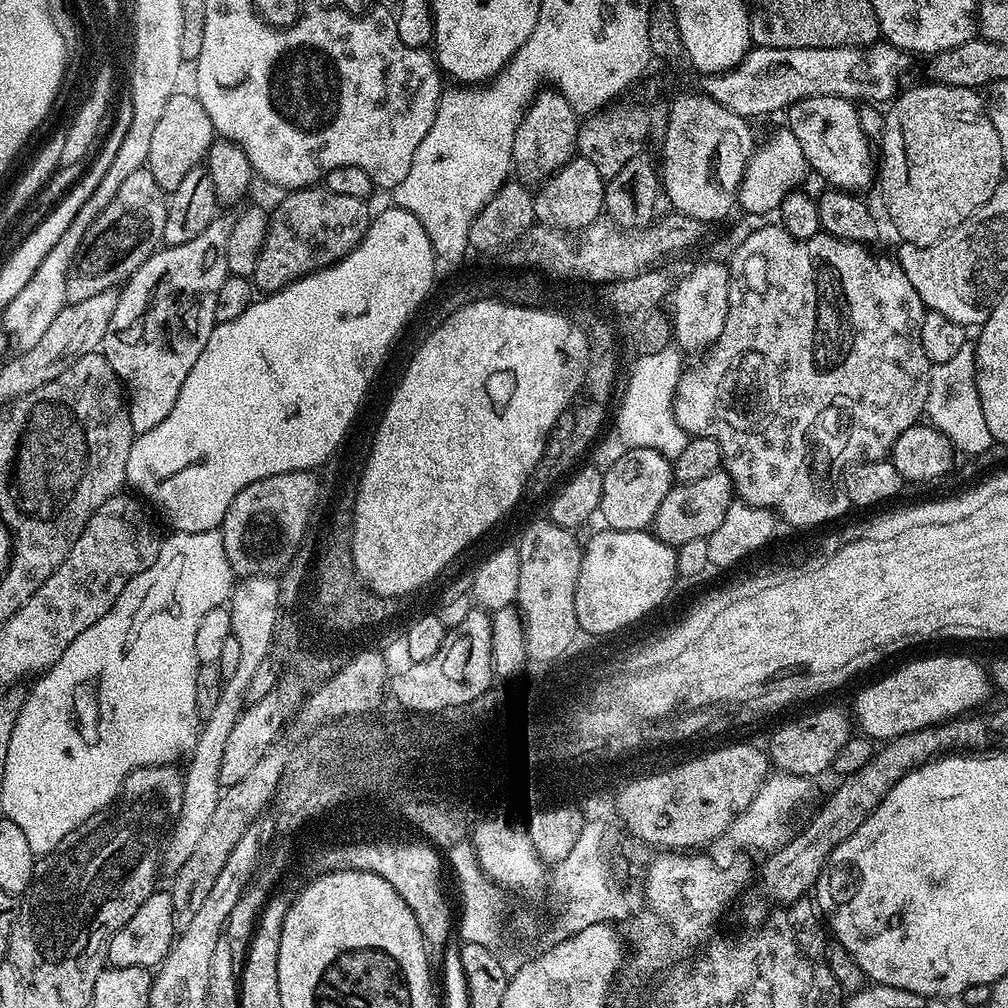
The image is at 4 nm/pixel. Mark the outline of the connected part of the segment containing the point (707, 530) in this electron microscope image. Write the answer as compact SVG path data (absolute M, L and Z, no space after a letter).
M723 470L709 474L698 482L673 483L666 498L662 498L662 506L658 506L658 514L654 514L650 531L656 539L670 545L673 550L691 542L693 538L707 540L721 526L722 520L726 518L727 508L733 501L732 480Z

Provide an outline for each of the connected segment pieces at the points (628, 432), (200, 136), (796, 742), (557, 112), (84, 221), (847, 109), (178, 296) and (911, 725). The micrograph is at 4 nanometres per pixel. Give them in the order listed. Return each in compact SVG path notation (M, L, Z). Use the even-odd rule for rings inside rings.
M672 344L657 354L639 355L636 358L618 412L616 428L623 447L658 450L671 461L685 450L689 436L678 426L673 414L673 398L684 369L684 362L680 359L680 350Z
M191 91L173 92L166 102L166 110L162 110L162 119L156 124L150 142L150 158L146 166L150 174L154 174L154 182L158 182L165 194L178 190L182 178L205 163L213 139L214 129L210 114L206 114L206 106L202 106L202 102Z
M820 708L801 720L792 720L784 724L772 736L770 747L771 763L781 772L789 772L807 778L815 772L828 772L834 762L834 754L846 746L849 736L853 735L854 724L840 708Z
M555 90L541 91L529 103L522 122L514 134L512 166L515 179L521 184L539 186L573 156L577 155L576 136L581 121L564 95Z
M140 160L110 162L105 176L102 177L102 182L98 182L98 190L92 191L90 198L86 198L86 202L82 202L78 214L74 214L74 222L70 222L70 226L66 226L62 238L58 238L58 242L54 242L50 254L46 254L46 258L42 258L42 262L38 262L38 270L34 270L34 274L30 274L30 282L26 282L26 286L22 286L22 290L18 290L18 294L14 294L12 301L2 309L5 328L3 331L7 333L15 347L17 344L17 349L23 350L34 346L34 342L38 342L38 338L42 338L42 334L46 334L50 322L54 322L54 318L58 318L58 314L68 303L66 278L73 261L76 260L78 250L82 246L82 238L86 238L86 230L90 230L90 226L94 226L98 214L102 214L102 210L106 210L106 206L110 206L110 202L114 202L114 197L126 183L126 178L130 178L130 174L134 174L134 170L143 167L145 165Z
M807 97L787 109L788 121L786 121L786 127L793 132L795 138L798 138L798 143L802 146L802 152L805 154L807 167L812 172L813 170L816 171L817 173L813 173L825 185L836 190L860 194L863 193L863 188L868 188L871 184L873 187L878 168L874 163L874 156L872 160L872 148L868 145L868 136L864 133L864 124L860 121L856 108L857 105L853 101L844 97Z
M217 215L198 238L190 242L161 247L153 252L151 258L119 289L118 306L114 306L114 318L104 335L102 351L110 366L120 377L126 389L126 403L133 433L149 432L174 410L174 402L186 382L186 374L198 362L198 354L206 346L212 329L216 327L214 302L218 302L218 290L222 282L230 275L226 266L226 241L230 238L233 217Z
M928 656L925 660L912 660L905 668L900 668L897 672L882 677L877 684L862 689L856 696L854 720L863 735L876 742L887 742L895 736L920 732L933 724L943 724L979 709L976 707L987 698L988 690L990 691L989 673L978 661L971 660L968 656Z

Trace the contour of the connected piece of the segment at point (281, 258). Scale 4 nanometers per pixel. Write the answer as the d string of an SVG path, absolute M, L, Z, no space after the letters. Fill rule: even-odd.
M324 186L297 188L289 191L288 196L276 209L271 209L268 221L268 233L262 246L262 254L258 254L258 266L254 284L261 293L280 292L289 284L299 280L301 276L310 276L321 268L337 264L343 256L349 256L360 245L360 239L368 233L370 215L368 204L358 198L350 198L350 194L334 194Z

